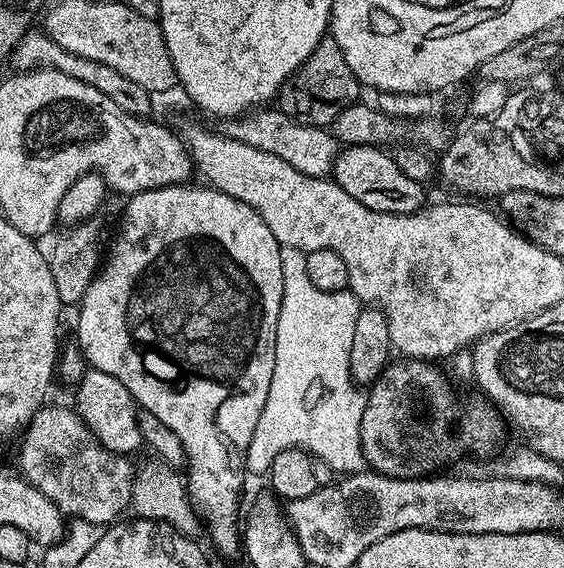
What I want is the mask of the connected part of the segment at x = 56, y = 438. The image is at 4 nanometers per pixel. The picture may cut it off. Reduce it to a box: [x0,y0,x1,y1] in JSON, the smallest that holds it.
[19,406,134,525]

